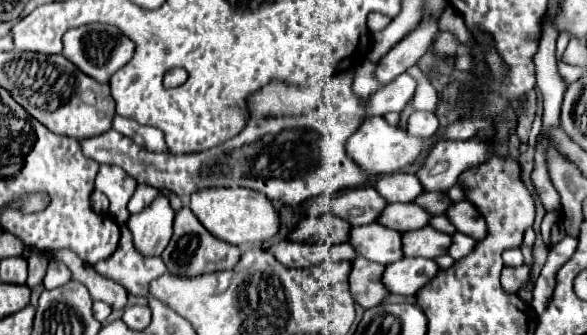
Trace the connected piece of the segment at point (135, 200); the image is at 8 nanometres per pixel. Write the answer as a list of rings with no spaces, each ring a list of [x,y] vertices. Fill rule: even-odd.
[[[140,184],[140,186],[136,188],[136,192],[132,194],[130,202],[128,202],[128,212],[130,212],[130,214],[138,214],[138,212],[142,212],[142,210],[144,210],[156,196],[158,196],[158,190],[154,190],[152,186]]]

